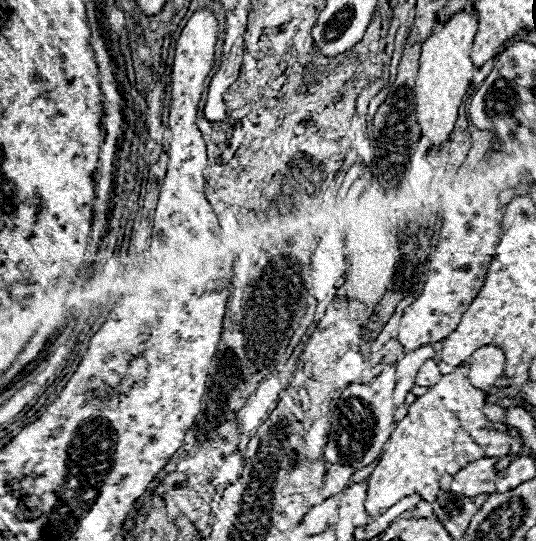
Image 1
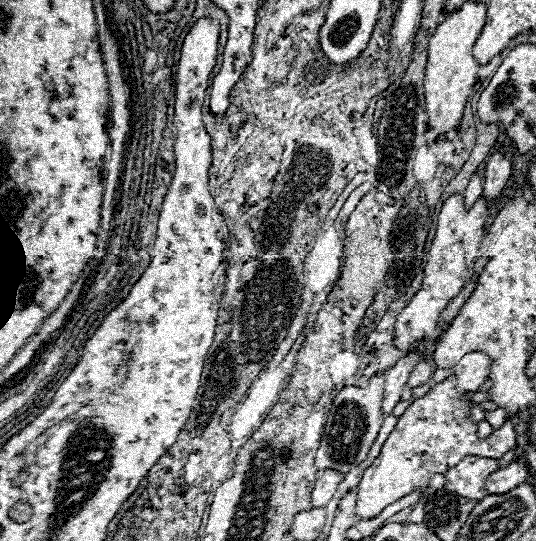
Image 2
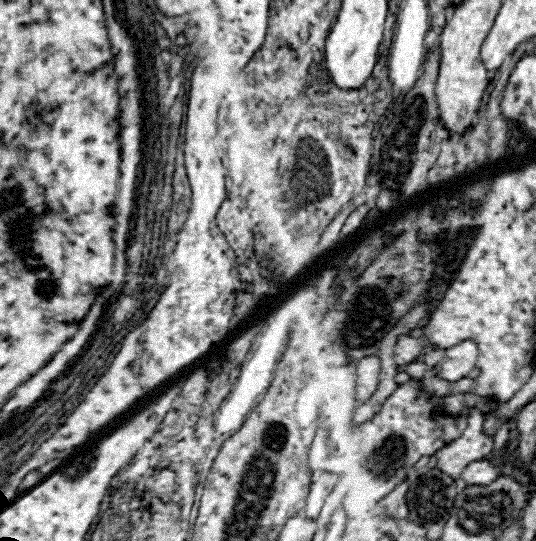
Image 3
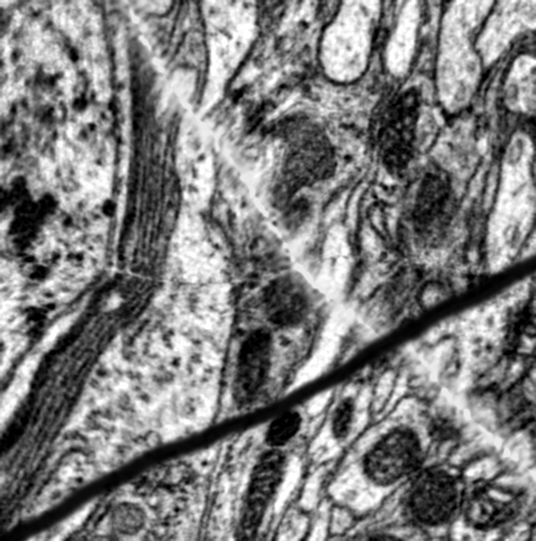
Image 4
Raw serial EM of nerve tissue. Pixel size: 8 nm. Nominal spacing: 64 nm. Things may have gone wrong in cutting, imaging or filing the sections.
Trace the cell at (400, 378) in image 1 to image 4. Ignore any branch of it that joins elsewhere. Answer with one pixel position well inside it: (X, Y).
(384, 387)

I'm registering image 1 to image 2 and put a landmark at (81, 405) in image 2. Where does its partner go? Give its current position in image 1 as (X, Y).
(87, 403)

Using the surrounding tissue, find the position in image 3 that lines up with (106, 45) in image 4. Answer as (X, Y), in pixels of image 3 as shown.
(110, 57)

